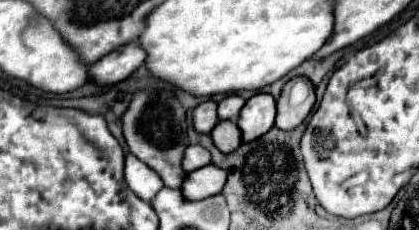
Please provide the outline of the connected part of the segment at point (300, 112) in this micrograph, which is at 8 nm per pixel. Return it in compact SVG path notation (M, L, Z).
M308 78L288 80L278 98L278 114L274 126L278 130L294 130L306 120L314 102L314 86Z

